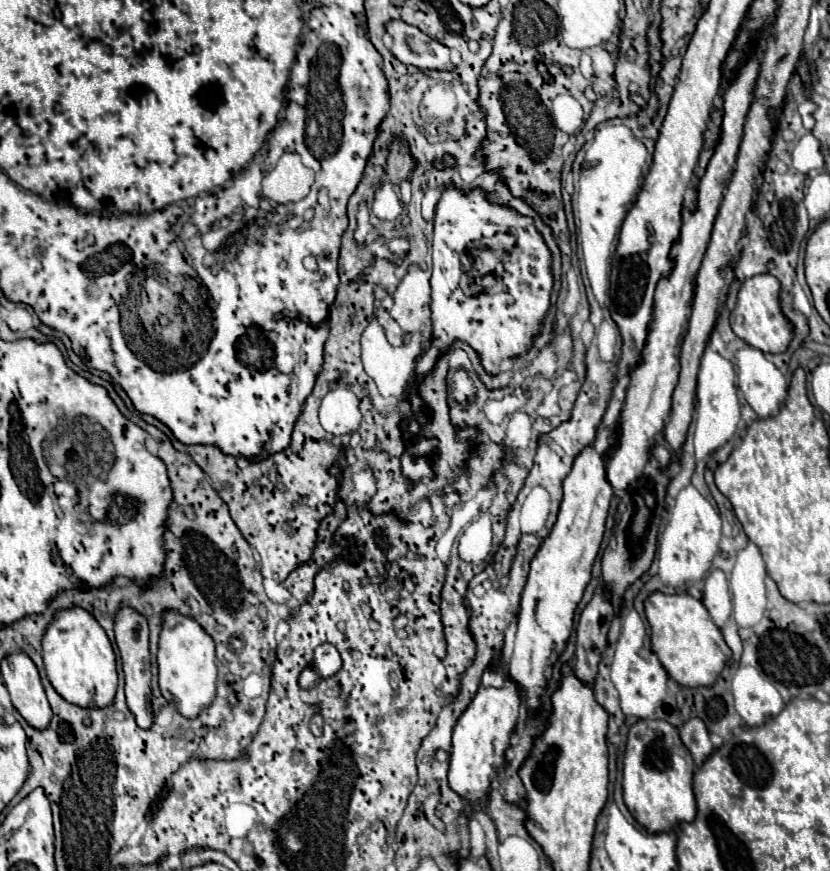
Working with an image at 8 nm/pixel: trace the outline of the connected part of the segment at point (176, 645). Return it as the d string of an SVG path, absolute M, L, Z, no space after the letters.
M166 612L158 644L158 670L160 670L160 690L164 698L180 714L184 714L184 718L196 718L204 708L210 706L210 702L216 696L214 640L190 616Z

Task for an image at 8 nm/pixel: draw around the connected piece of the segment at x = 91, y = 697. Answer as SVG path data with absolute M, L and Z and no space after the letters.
M82 608L60 610L42 638L42 658L50 684L70 704L80 708L106 708L112 704L118 674L116 656L106 632Z

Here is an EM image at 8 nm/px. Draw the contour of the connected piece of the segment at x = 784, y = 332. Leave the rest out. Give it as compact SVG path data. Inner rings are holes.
M758 274L742 284L736 308L732 310L730 316L730 324L736 336L740 336L746 344L762 352L772 352L772 354L786 352L788 344L794 338L794 324L782 314L780 308L780 282L772 274Z

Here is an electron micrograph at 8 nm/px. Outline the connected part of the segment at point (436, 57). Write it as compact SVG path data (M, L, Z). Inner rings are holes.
M394 20L388 22L386 30L394 38L392 54L402 64L410 64L422 70L440 70L440 72L454 70L454 64L450 60L450 50L444 44L420 32L418 28L402 20Z

